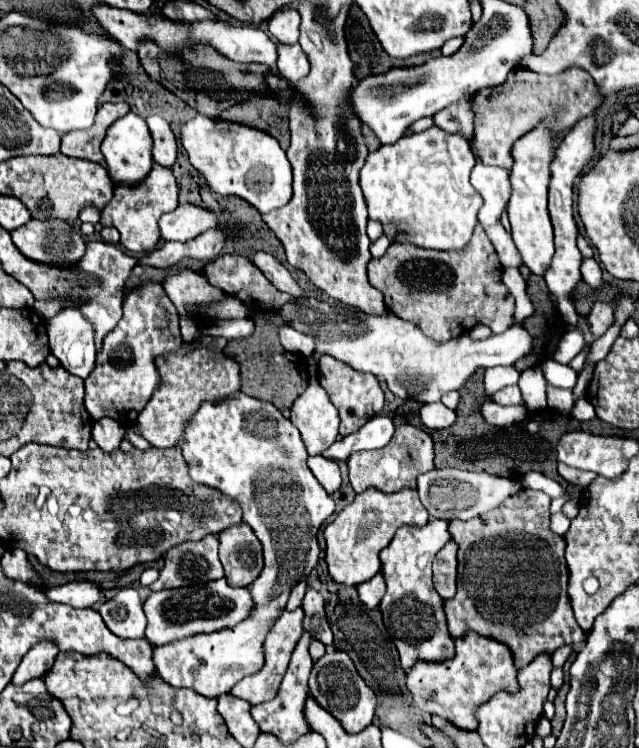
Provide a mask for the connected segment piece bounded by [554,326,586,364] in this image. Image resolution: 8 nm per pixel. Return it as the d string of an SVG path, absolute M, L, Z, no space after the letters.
M576 326L574 330L570 330L568 334L564 334L564 338L560 340L558 344L558 350L554 352L554 360L556 362L562 362L562 364L570 364L570 360L582 352L586 346L586 340L584 340L584 332Z

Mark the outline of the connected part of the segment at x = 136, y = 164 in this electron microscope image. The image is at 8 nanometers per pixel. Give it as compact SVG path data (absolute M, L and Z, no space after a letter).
M128 112L126 116L118 118L118 122L114 122L114 126L110 126L110 130L102 142L102 154L106 158L106 170L110 174L110 180L116 186L118 184L136 186L138 182L142 182L154 166L152 140L150 140L150 132L148 132L144 118L140 118L134 112Z

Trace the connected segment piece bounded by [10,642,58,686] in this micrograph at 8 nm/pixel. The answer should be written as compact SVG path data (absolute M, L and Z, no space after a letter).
M38 642L22 658L22 662L16 668L10 684L22 686L22 684L26 684L32 678L42 678L50 670L50 666L54 664L56 654L58 654L58 648L52 642Z

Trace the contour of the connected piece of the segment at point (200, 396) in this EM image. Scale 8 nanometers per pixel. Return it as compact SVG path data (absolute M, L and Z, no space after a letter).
M186 342L180 350L168 352L158 358L158 370L164 376L162 386L154 392L146 408L138 414L138 424L142 436L156 448L170 448L182 436L182 428L186 420L198 410L204 400L220 400L230 398L238 392L240 386L240 370L238 364L228 358L224 352L212 352L208 348L192 348L186 352Z

